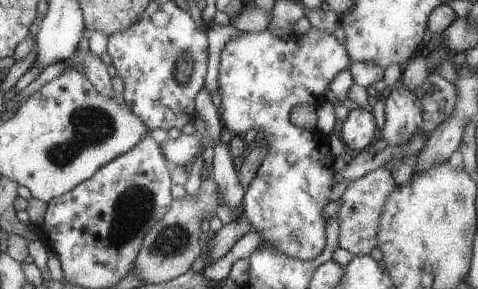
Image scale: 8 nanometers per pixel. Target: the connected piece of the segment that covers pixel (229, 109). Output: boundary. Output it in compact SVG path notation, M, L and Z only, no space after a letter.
M310 27L304 34L277 38L271 30L261 32L241 31L239 36L229 39L222 46L219 68L217 68L217 89L221 98L221 110L217 112L221 127L233 134L250 128L263 132L267 154L247 184L242 198L242 215L249 223L249 231L258 232L261 242L273 244L281 254L297 260L315 258L325 246L325 218L322 210L328 202L329 192L335 185L333 180L333 156L329 152L328 138L316 131L297 128L289 122L289 110L297 104L309 104L319 108L326 102L325 90L335 74L347 69L351 63L345 45L337 42L333 34Z

